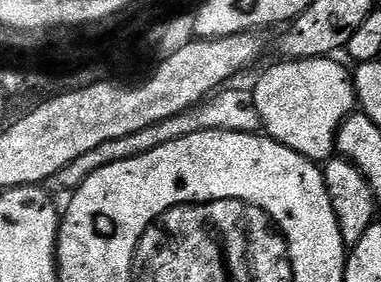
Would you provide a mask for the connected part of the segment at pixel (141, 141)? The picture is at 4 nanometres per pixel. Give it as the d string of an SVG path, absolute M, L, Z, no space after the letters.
M222 89L217 93L209 96L205 101L198 104L197 107L189 107L184 113L180 113L176 117L172 117L168 121L160 121L156 125L152 125L148 129L140 129L140 133L132 133L128 137L120 137L120 141L108 141L108 145L100 145L100 149L92 149L92 153L84 153L84 157L76 157L76 161L72 161L72 165L68 165L63 171L59 171L56 176L56 183L62 187L70 187L69 189L77 189L83 181L92 173L96 173L96 169L100 169L109 163L115 163L121 159L131 159L137 155L148 153L152 149L156 149L160 145L168 145L168 141L176 141L180 137L188 137L192 133L200 133L201 131L239 131L240 133L248 133L253 135L262 131L262 122L260 121L260 113L256 113L256 109L252 105L248 105L248 95L242 91L226 91L230 89Z

